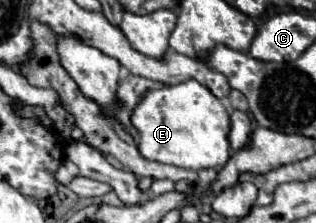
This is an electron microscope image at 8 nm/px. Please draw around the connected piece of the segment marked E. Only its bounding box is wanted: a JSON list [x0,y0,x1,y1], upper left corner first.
[131,80,229,170]

